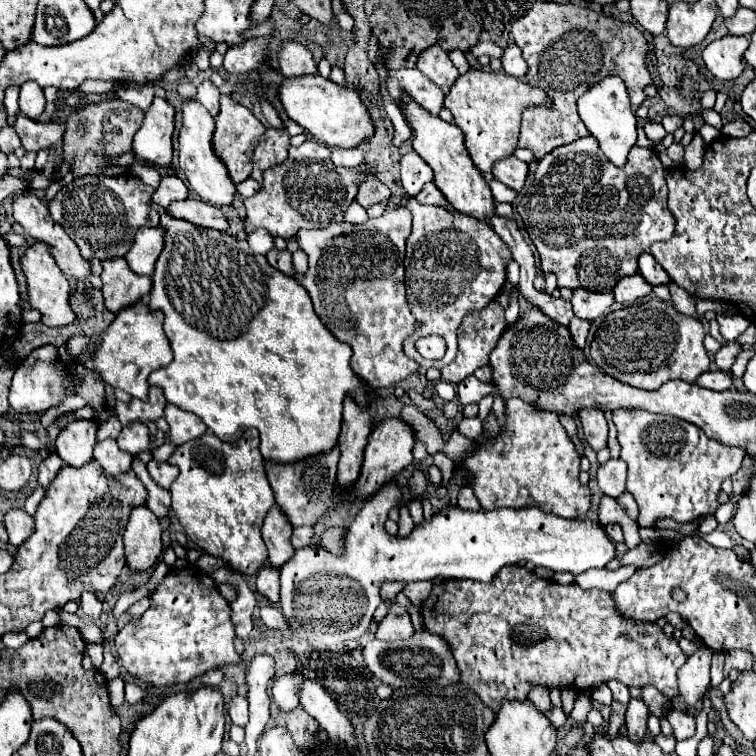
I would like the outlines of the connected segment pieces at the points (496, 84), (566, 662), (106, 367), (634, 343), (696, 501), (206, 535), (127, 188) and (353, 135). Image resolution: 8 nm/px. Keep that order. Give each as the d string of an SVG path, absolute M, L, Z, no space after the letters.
M470 68L466 74L458 76L444 98L444 106L454 114L456 126L464 132L464 146L480 172L490 172L494 160L500 160L516 150L522 112L532 104L551 106L552 100L544 90L534 88L524 80L476 68Z
M510 564L486 584L474 580L436 582L430 596L422 602L420 614L424 618L424 628L448 642L462 684L472 688L494 712L500 708L504 698L526 700L534 684L546 688L570 686L574 690L588 690L608 680L620 680L626 686L652 684L668 700L674 700L680 694L676 672L686 662L686 654L680 650L676 638L668 638L662 628L652 622L638 624L616 616L612 596L604 590L582 590L578 584L562 586L554 580L538 578L524 566Z
M138 302L134 308L124 308L118 312L96 344L86 344L84 336L76 336L66 342L66 348L72 358L80 360L88 370L94 370L102 382L110 384L112 388L120 388L142 402L148 396L150 372L170 364L172 360L172 348L162 330L162 312L150 312L142 302Z
M650 298L644 302L636 302L632 306L622 306L620 310L614 310L614 312L608 312L590 344L590 356L602 372L606 372L616 380L642 390L658 390L664 382L674 378L684 382L696 382L696 378L708 370L710 358L702 344L704 336L706 332L698 318L680 314L672 306L672 302Z
M620 408L616 412L612 412L612 422L616 424L618 428L618 444L622 446L622 452L620 452L620 458L628 464L628 492L634 496L638 508L640 508L640 516L638 516L638 524L642 528L654 528L654 522L660 520L660 518L672 518L676 522L692 522L696 520L698 516L702 514L714 514L716 508L718 508L718 492L720 492L720 486L726 478L730 478L734 472L738 472L740 464L742 464L742 458L746 456L746 452L742 448L730 448L730 446L724 446L724 444L718 444L716 440L710 440L698 426L694 424L688 424L684 420L678 420L674 416L664 416L664 414L650 414L646 410L626 410L626 408Z
M256 428L246 430L236 442L224 442L212 432L206 432L178 446L168 458L168 464L180 470L170 494L172 510L184 532L204 552L222 558L246 576L254 576L268 558L260 528L266 512L274 504L258 444L260 438Z
M82 176L72 184L60 188L54 200L48 204L52 218L66 230L66 234L76 242L80 254L86 260L112 260L122 258L140 226L158 226L160 214L150 206L154 188L144 184L138 176Z
M320 74L284 78L278 88L278 96L288 118L300 124L328 148L356 148L366 142L370 138L370 132L374 130L366 106L362 104L362 100L358 100L358 94L340 84L334 84L328 78L322 78Z

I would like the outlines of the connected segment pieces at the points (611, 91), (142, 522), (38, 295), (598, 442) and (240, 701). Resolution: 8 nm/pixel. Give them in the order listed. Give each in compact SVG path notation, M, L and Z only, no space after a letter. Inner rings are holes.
M608 76L606 80L602 80L602 84L596 84L586 94L582 94L578 100L578 114L592 136L598 140L598 146L606 154L606 158L614 166L626 164L626 156L636 144L636 114L630 108L630 98L622 80L618 80L618 76Z
M146 506L134 508L128 526L124 530L126 564L132 572L148 572L158 564L162 554L162 526L152 510Z
M32 242L26 250L24 250L24 258L20 258L24 276L26 276L26 284L28 284L28 302L34 310L38 310L42 314L42 324L54 328L54 326L68 326L74 322L76 314L70 308L70 284L66 280L66 276L60 272L60 268L54 264L54 258L50 256L48 248L44 244Z
M584 408L582 412L578 412L578 418L580 418L588 444L594 450L604 448L606 440L608 440L608 424L604 418L604 412L598 408Z
M234 696L228 708L228 714L236 726L246 726L248 724L248 700L244 696Z

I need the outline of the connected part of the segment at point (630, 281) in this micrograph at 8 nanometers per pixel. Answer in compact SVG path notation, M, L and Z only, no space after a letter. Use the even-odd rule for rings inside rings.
M632 274L632 276L624 276L616 288L614 288L614 296L616 302L626 304L626 302L634 302L636 298L648 296L652 292L652 286L644 280L642 274Z

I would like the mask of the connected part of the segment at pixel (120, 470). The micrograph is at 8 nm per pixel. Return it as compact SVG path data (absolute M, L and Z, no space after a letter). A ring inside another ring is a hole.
M104 440L98 442L94 448L94 460L104 468L108 476L120 476L130 470L132 466L132 456L128 452L122 452L116 444L116 440Z

